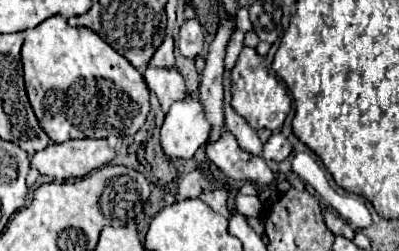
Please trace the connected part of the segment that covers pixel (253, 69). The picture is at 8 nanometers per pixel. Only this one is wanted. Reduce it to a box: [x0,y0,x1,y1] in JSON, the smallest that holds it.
[231,47,291,129]

